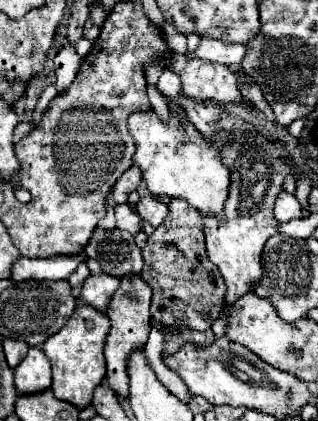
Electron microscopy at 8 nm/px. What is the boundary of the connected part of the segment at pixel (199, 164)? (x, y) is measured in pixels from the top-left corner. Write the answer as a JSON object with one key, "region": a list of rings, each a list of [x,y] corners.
{"region":[[[154,111],[146,113],[132,113],[128,119],[130,123],[130,133],[136,139],[136,155],[134,155],[134,165],[138,165],[144,173],[144,181],[154,197],[166,195],[166,197],[180,197],[186,199],[194,209],[198,209],[202,215],[212,215],[218,219],[224,219],[224,203],[230,193],[230,167],[224,165],[220,151],[202,135],[196,133],[194,125],[188,119],[182,119],[176,113],[170,113],[170,123],[162,123]]]}

